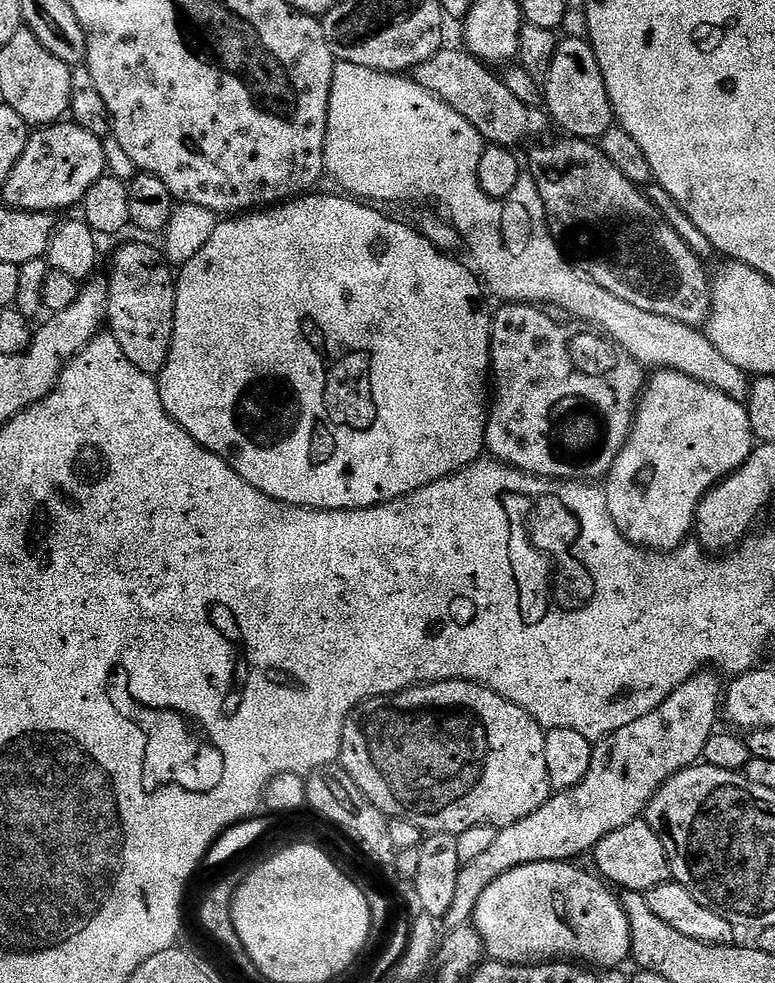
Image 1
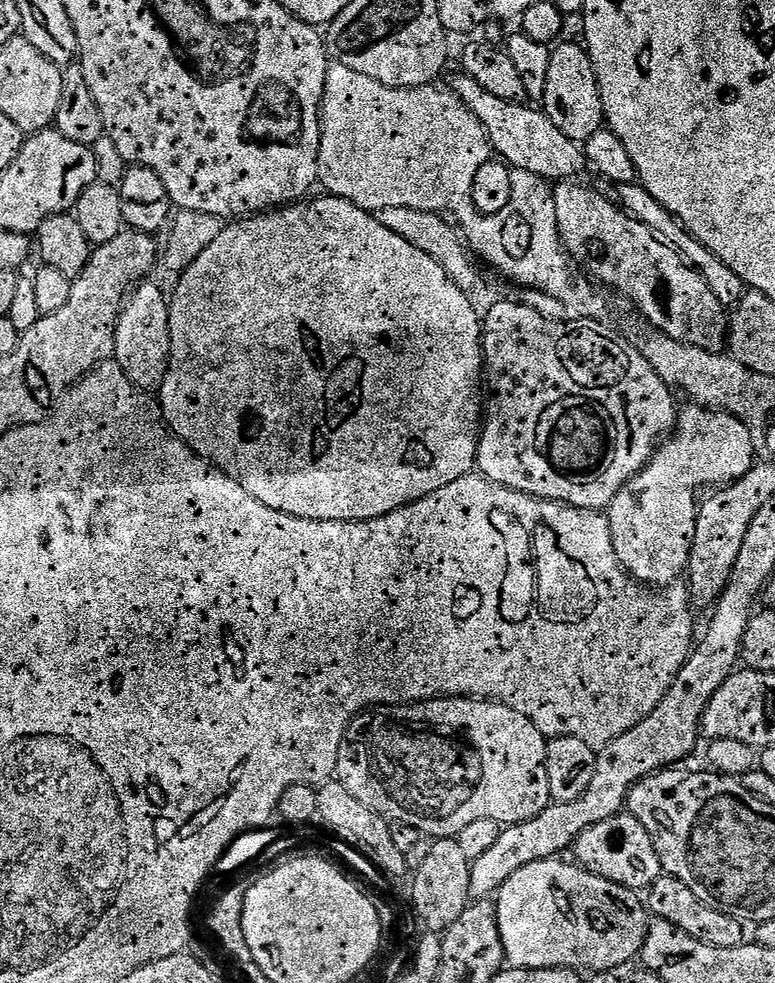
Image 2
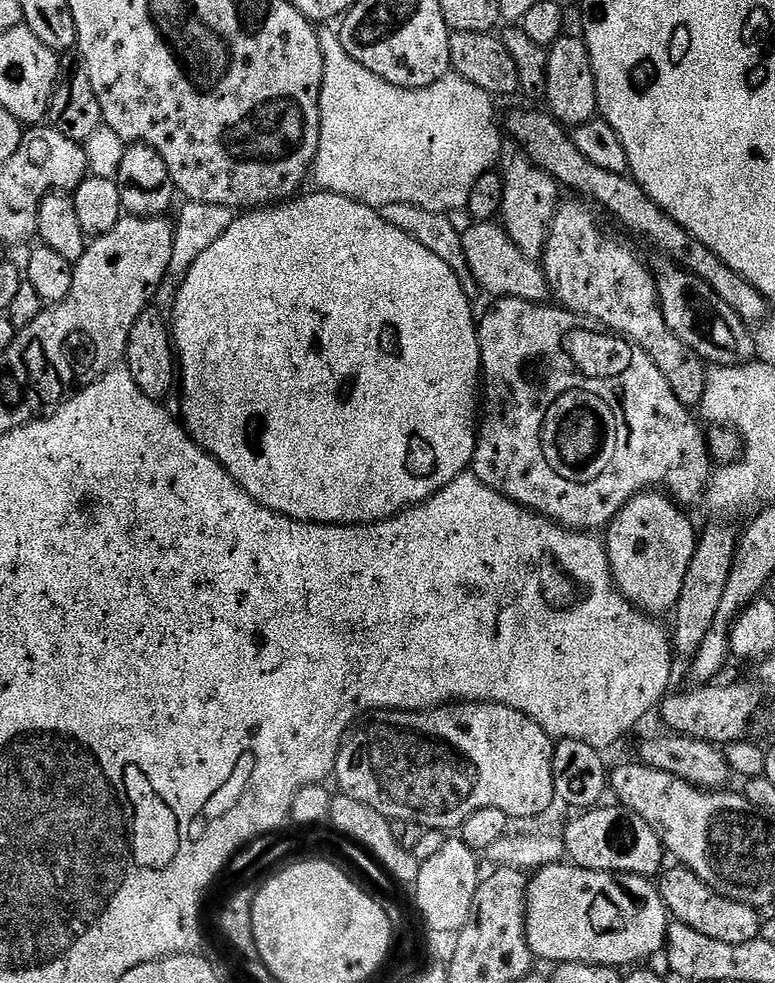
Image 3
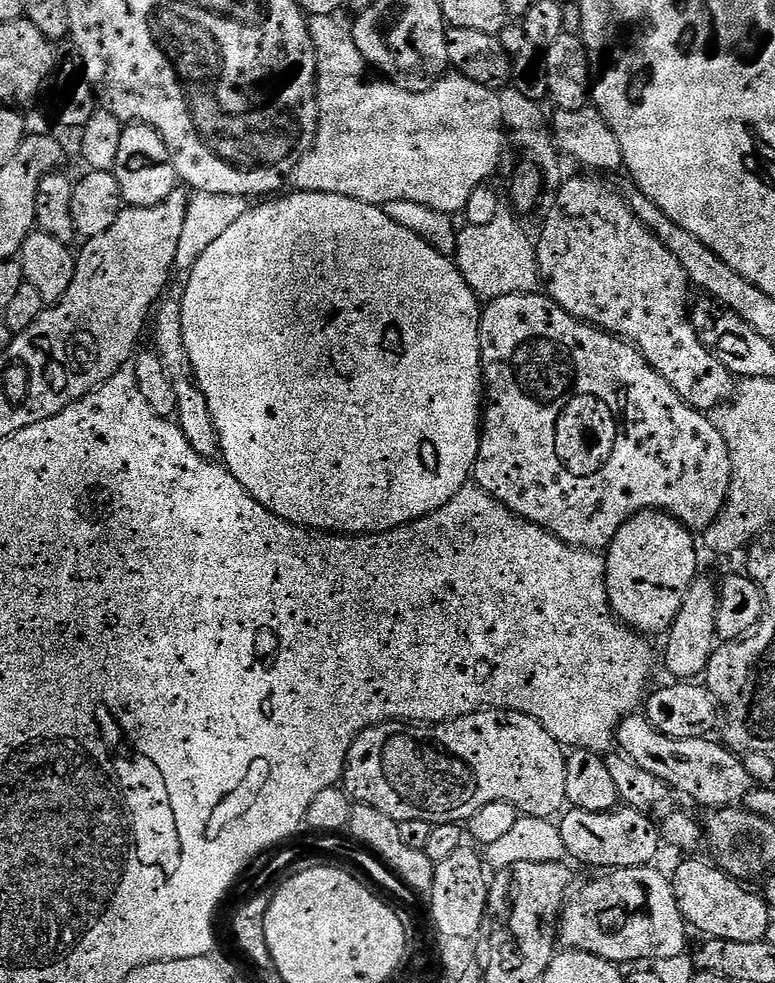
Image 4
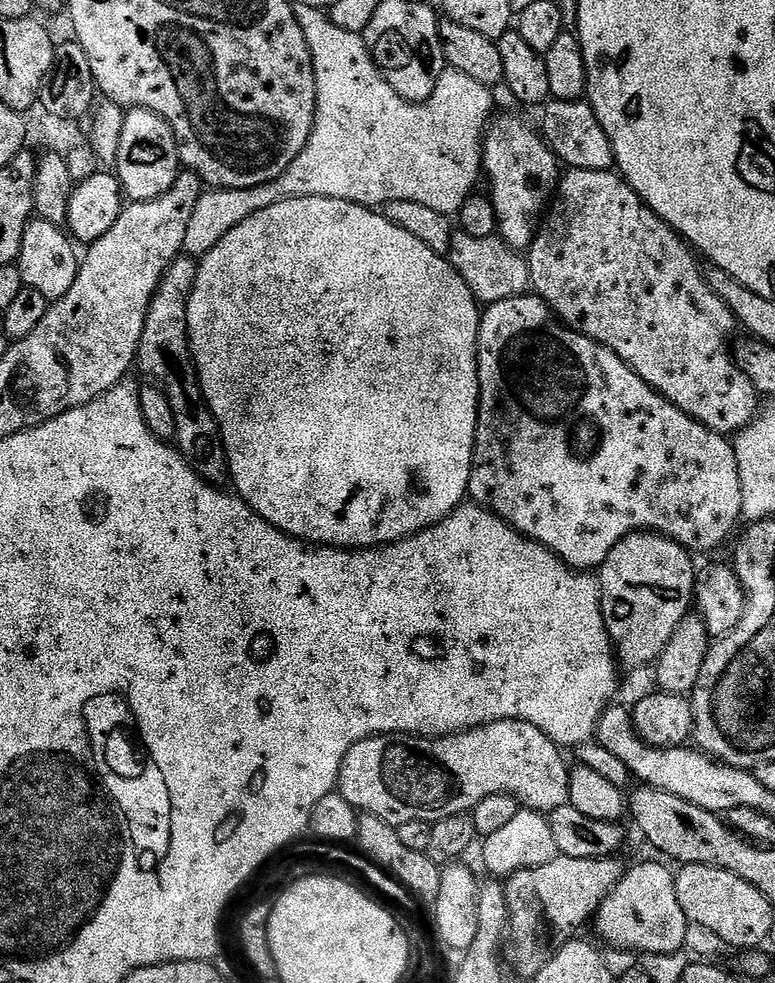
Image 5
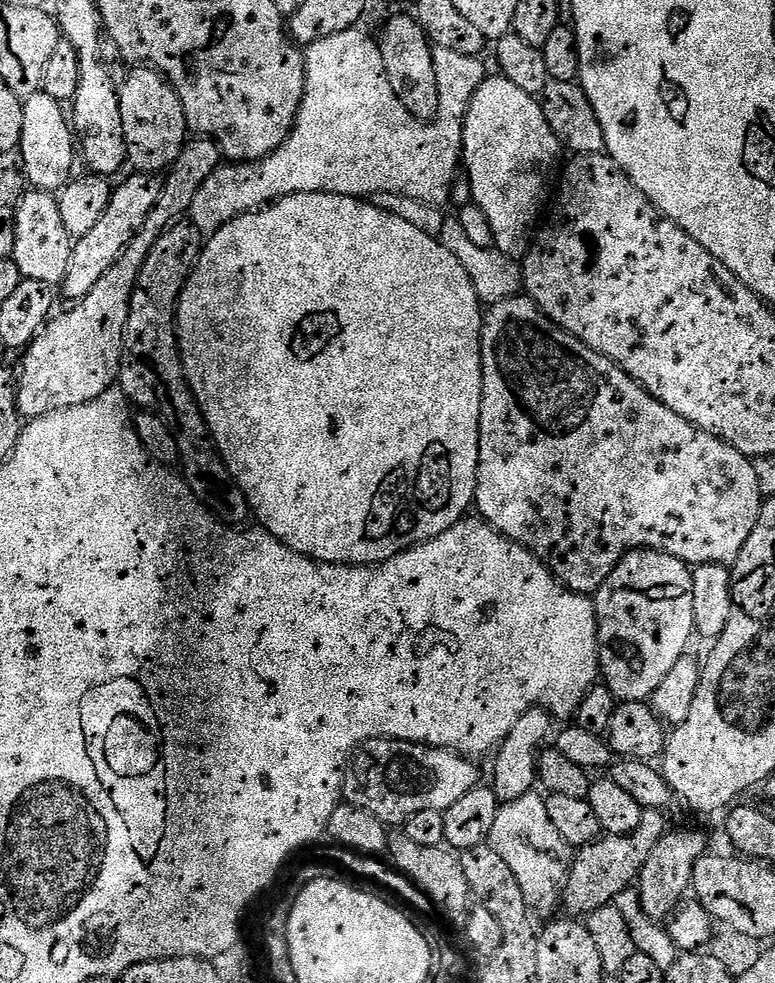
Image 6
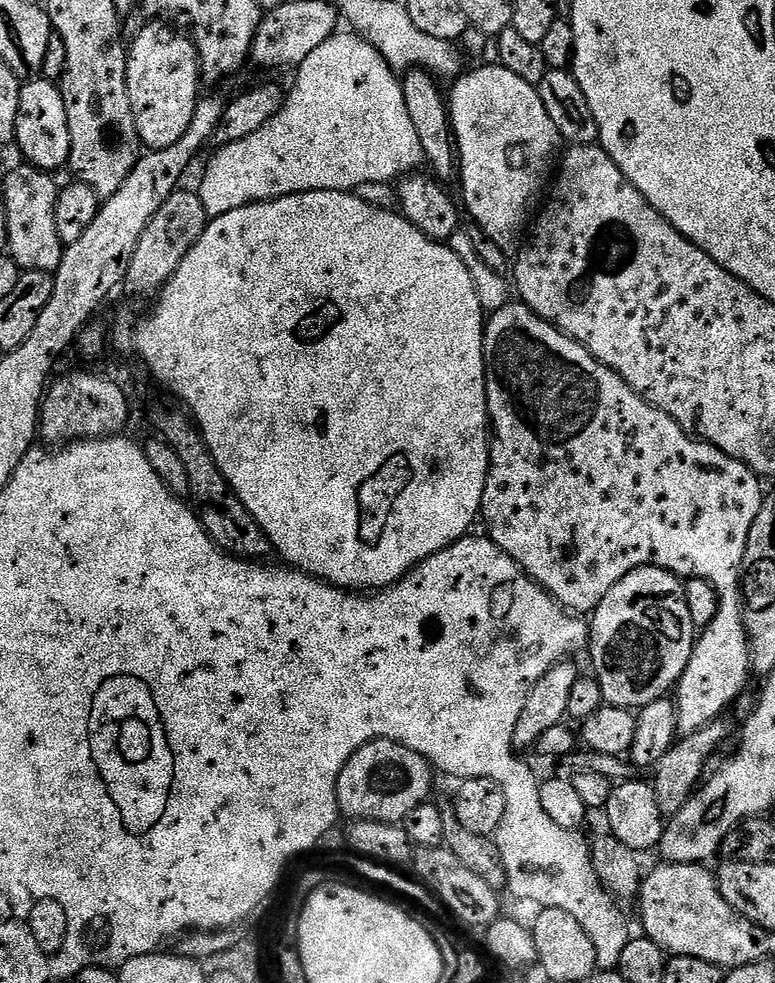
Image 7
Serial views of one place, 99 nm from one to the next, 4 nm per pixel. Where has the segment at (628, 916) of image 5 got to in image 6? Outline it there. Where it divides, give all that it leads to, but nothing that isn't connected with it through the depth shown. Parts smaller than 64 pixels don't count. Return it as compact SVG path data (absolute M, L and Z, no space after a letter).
M672 832L665 834L656 844L655 850L650 854L646 866L640 871L638 893L640 895L642 910L648 918L657 922L664 922L668 916L681 907L684 892L689 891L692 883L694 866L706 850L705 833L700 832Z

